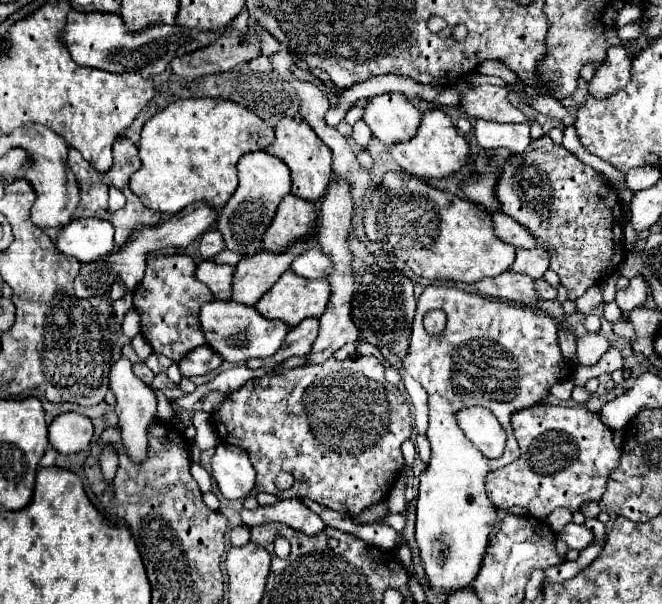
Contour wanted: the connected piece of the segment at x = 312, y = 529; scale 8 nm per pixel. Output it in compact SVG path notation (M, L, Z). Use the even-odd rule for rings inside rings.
M298 499L278 501L272 507L258 507L252 511L242 509L242 521L248 527L276 521L276 523L284 523L284 525L300 531L300 533L306 533L306 535L316 535L316 533L326 529L326 523L320 519L320 515L310 511Z

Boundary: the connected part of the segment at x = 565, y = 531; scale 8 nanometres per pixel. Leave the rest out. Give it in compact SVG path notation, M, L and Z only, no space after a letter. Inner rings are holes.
M568 523L562 527L562 531L558 531L558 537L570 547L570 549L576 549L576 551L582 551L586 549L594 535L590 529L586 529L584 525L576 525L576 523Z

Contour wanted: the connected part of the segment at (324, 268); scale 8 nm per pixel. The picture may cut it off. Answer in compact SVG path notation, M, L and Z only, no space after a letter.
M312 245L308 251L304 251L302 255L298 255L290 267L296 275L304 277L304 279L322 279L328 277L328 273L332 271L332 263L330 259L320 251L318 245Z

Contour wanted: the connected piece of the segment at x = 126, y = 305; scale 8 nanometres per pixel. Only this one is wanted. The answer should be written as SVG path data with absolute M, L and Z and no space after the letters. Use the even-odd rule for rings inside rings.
M126 293L122 299L112 301L112 309L114 309L116 321L118 321L118 323L122 323L122 321L124 321L126 311L130 311L130 309L132 309L132 293Z

